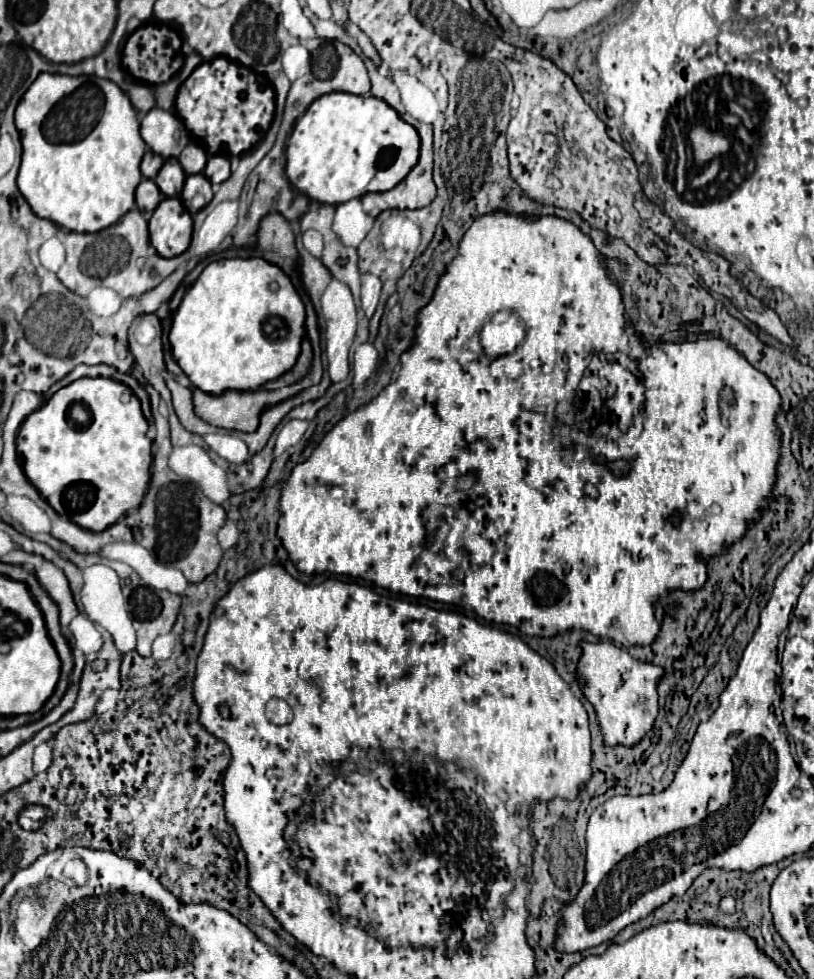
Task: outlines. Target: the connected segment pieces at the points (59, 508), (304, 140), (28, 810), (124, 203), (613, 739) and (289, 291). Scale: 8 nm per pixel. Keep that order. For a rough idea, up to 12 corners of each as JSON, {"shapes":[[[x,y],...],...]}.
{"shapes":[[[80,378],[16,448],[58,516],[104,532],[138,508],[152,442],[138,398]],[[324,94],[286,176],[320,204],[392,190],[418,132],[374,96]],[[28,804],[18,812],[18,826],[36,832],[50,816],[44,804]],[[44,72],[18,102],[18,188],[98,232],[146,144],[114,82]],[[580,642],[576,676],[604,746],[636,746],[658,716],[662,666]],[[262,258],[208,264],[172,318],[192,386],[294,366],[304,302]]]}

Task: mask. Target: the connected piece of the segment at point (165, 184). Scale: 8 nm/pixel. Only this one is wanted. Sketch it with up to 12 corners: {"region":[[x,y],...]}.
{"region":[[168,158],[154,178],[170,198],[182,194],[186,174],[176,158]]}

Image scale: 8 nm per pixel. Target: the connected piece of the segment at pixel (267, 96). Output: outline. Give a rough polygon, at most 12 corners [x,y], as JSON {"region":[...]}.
{"region":[[226,58],[180,86],[178,118],[208,154],[238,156],[274,118],[274,90]]}

